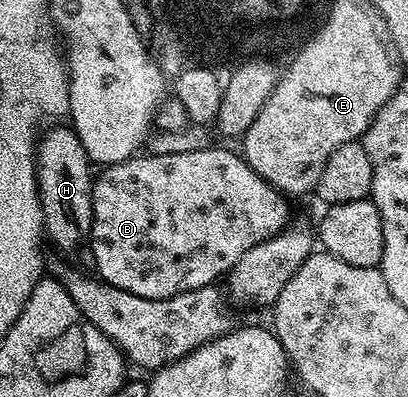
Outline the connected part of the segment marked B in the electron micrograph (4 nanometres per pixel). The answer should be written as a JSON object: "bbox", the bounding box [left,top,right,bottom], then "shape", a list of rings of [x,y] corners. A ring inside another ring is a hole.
{"bbox":[88,147,290,301],"shape":[[[212,147],[205,150],[186,151],[171,155],[138,155],[128,161],[120,161],[114,165],[104,166],[96,174],[93,183],[93,222],[89,232],[88,244],[93,245],[93,261],[97,264],[96,276],[107,285],[113,285],[123,291],[131,291],[140,297],[150,297],[156,301],[164,297],[174,297],[204,285],[212,285],[217,276],[228,274],[236,261],[256,244],[263,243],[268,237],[273,237],[290,224],[289,205],[286,194],[263,180],[257,172],[246,163],[244,156],[232,153],[229,149]]]}

